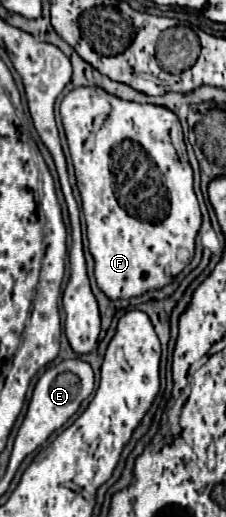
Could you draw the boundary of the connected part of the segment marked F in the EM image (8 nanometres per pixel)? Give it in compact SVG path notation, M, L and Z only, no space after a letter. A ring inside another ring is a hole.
M76 88L70 94L66 94L66 98L62 100L60 116L68 138L70 158L76 170L78 190L82 196L88 250L94 258L94 276L98 288L110 300L138 298L148 290L164 288L194 258L194 240L202 224L200 206L194 194L194 174L188 162L182 126L176 114L162 106L120 100L100 88ZM136 218L140 222L150 222L150 224L160 224L164 218L166 220L164 226L138 226Z

